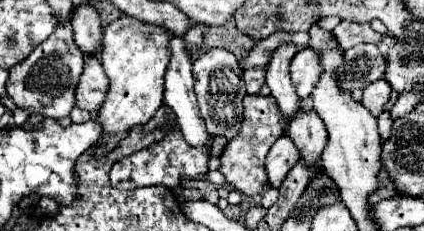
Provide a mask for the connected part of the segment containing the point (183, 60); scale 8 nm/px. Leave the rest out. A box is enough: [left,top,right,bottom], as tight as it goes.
[165,37,213,147]

